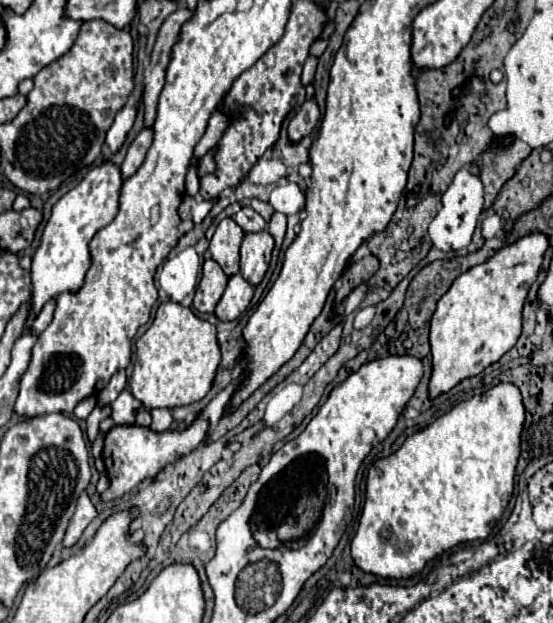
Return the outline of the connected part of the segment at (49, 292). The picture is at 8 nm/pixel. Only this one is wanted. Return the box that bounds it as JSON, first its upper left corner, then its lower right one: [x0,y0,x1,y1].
[31,161,123,319]

